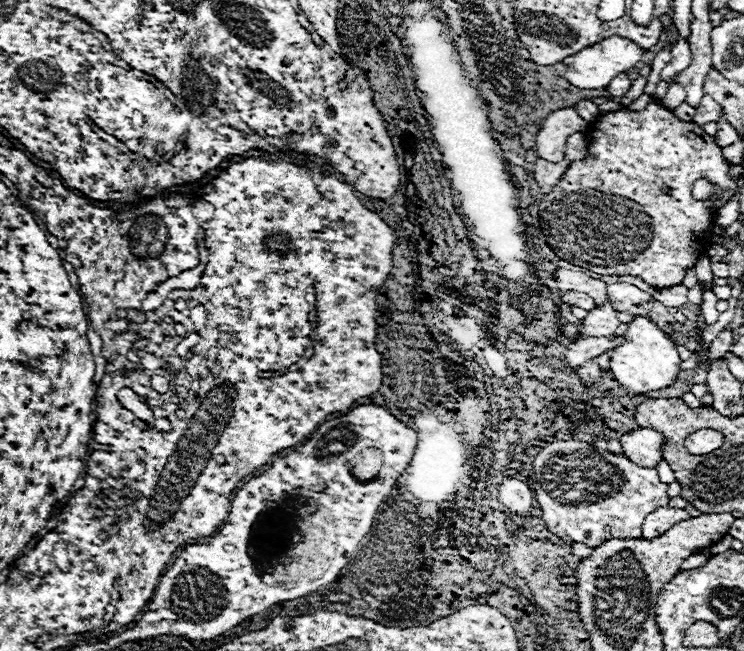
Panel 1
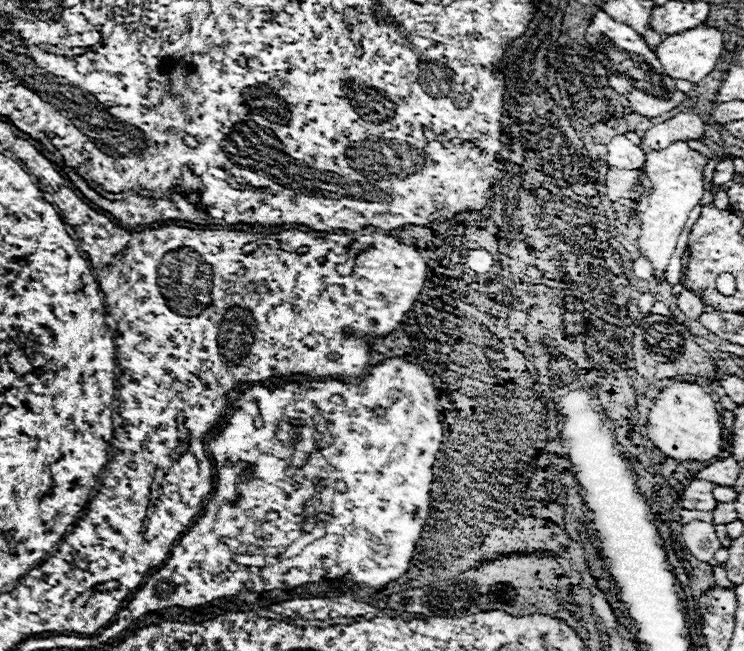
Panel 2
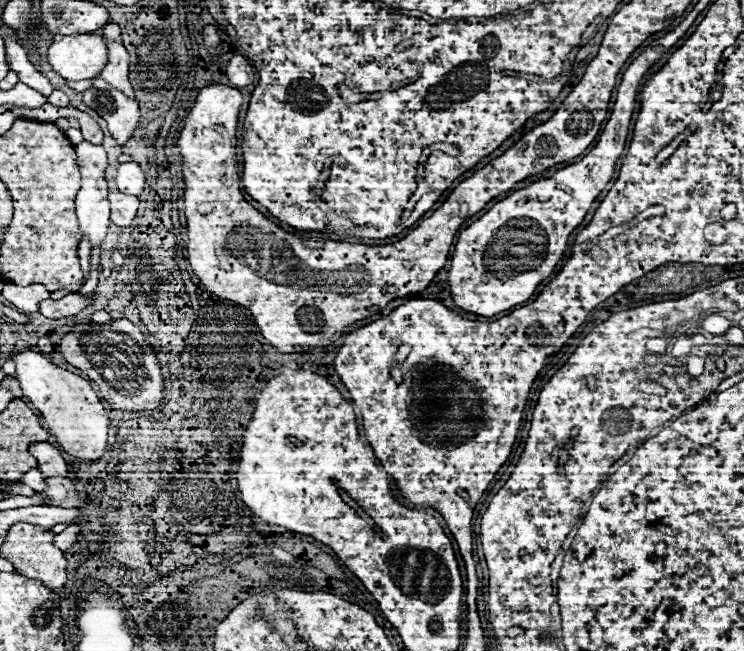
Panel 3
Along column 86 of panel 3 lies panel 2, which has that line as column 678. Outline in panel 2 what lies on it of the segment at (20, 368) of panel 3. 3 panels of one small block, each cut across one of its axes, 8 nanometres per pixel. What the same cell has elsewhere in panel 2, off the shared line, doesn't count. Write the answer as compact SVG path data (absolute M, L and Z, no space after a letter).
M670 382L654 400L654 408L648 414L648 438L670 458L688 462L710 462L722 454L722 414L712 400L712 394L704 392L698 384Z

